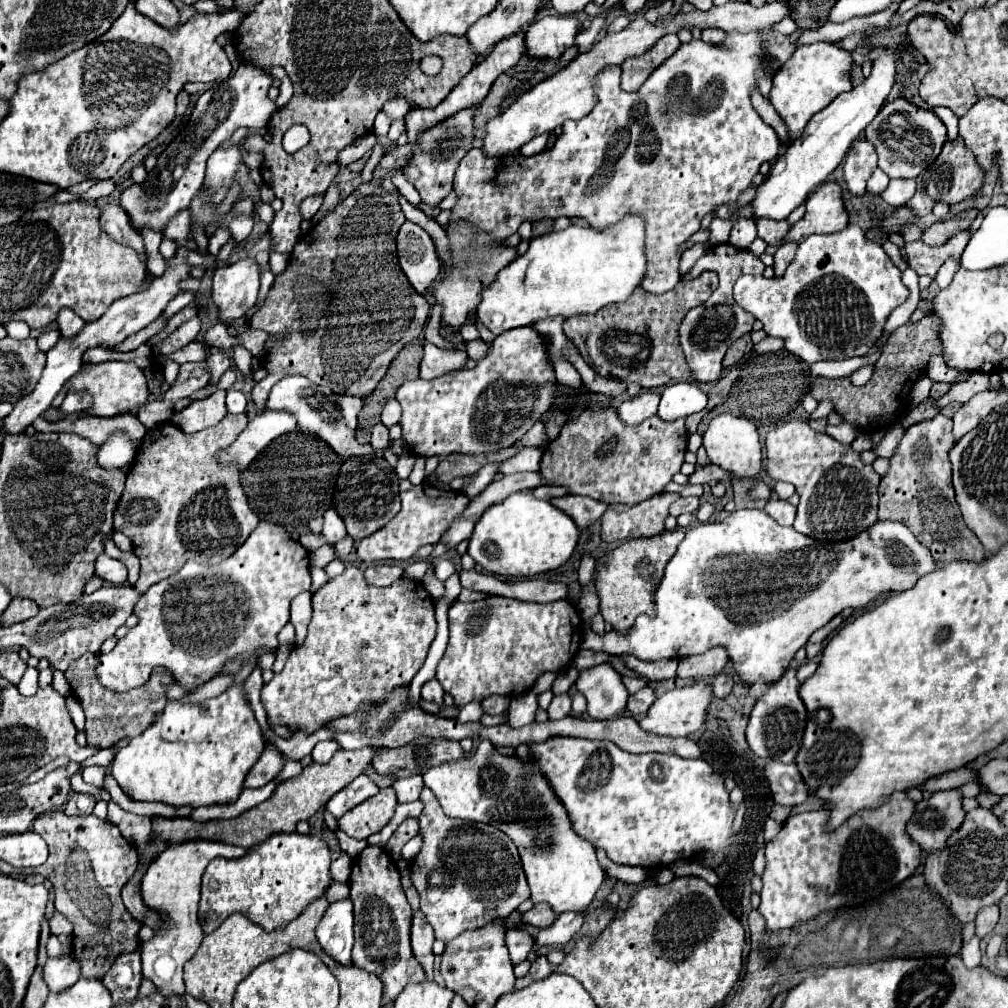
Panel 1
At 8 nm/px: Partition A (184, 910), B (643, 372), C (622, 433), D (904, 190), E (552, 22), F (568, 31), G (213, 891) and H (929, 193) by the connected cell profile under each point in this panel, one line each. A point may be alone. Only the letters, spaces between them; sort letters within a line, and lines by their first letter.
A
B
C
D
E F
G
H

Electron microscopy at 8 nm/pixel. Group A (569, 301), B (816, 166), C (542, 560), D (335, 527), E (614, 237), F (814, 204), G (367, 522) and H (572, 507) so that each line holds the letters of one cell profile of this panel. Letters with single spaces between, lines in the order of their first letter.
A E
B
C
D
F
G
H

